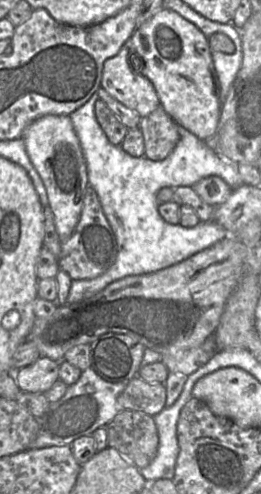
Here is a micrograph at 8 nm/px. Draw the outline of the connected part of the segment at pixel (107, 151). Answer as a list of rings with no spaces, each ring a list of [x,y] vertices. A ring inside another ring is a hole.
[[[97,91],[91,98],[69,116],[74,130],[80,141],[87,165],[88,185],[96,191],[103,211],[115,234],[117,255],[114,263],[102,275],[93,279],[72,280],[67,303],[80,302],[103,290],[110,283],[130,275],[141,275],[156,272],[177,264],[192,255],[214,245],[224,239],[228,232],[213,221],[200,221],[195,227],[186,228],[180,224],[166,222],[158,212],[157,192],[163,187],[193,186],[208,176],[222,178],[234,191],[244,185],[239,174],[239,164],[229,159],[220,158],[206,142],[197,138],[183,126],[178,125],[179,141],[173,151],[162,161],[153,161],[145,156],[133,157],[126,153],[121,146],[115,146],[108,140],[105,132],[95,116],[95,103],[99,99]]]

